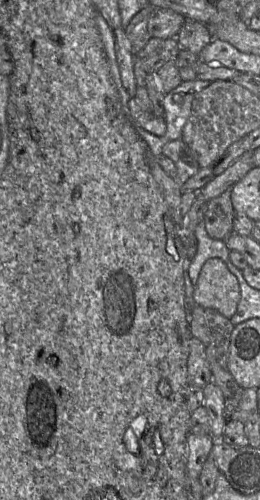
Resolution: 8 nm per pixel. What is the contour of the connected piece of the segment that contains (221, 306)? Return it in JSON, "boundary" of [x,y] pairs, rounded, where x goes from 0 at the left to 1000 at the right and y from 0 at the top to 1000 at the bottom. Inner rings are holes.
{"boundary":[[[842,518],[800,520],[777,534],[758,566],[746,572],[746,606],[781,616],[823,618],[885,638],[908,626],[923,594],[919,566],[869,530]]]}

